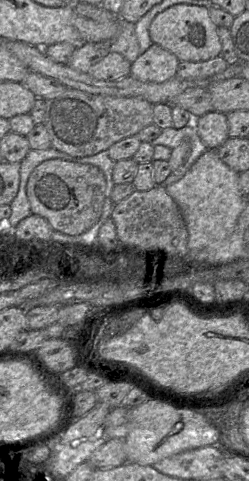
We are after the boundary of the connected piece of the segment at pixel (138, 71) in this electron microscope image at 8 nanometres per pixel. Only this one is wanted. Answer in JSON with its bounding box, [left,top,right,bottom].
[130,44,180,83]

